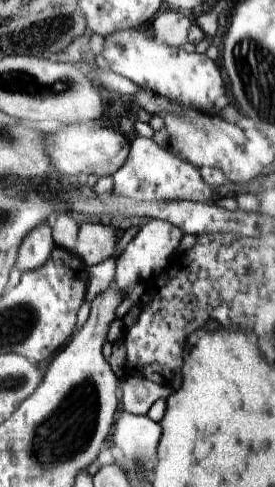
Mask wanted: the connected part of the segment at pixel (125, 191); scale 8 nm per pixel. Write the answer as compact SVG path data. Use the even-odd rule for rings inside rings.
M137 135L132 141L130 157L119 170L113 174L113 189L108 195L117 198L129 198L136 202L164 202L177 200L191 200L204 204L219 201L222 193L217 193L213 187L207 185L194 165L181 159L176 150L159 147L155 141Z

